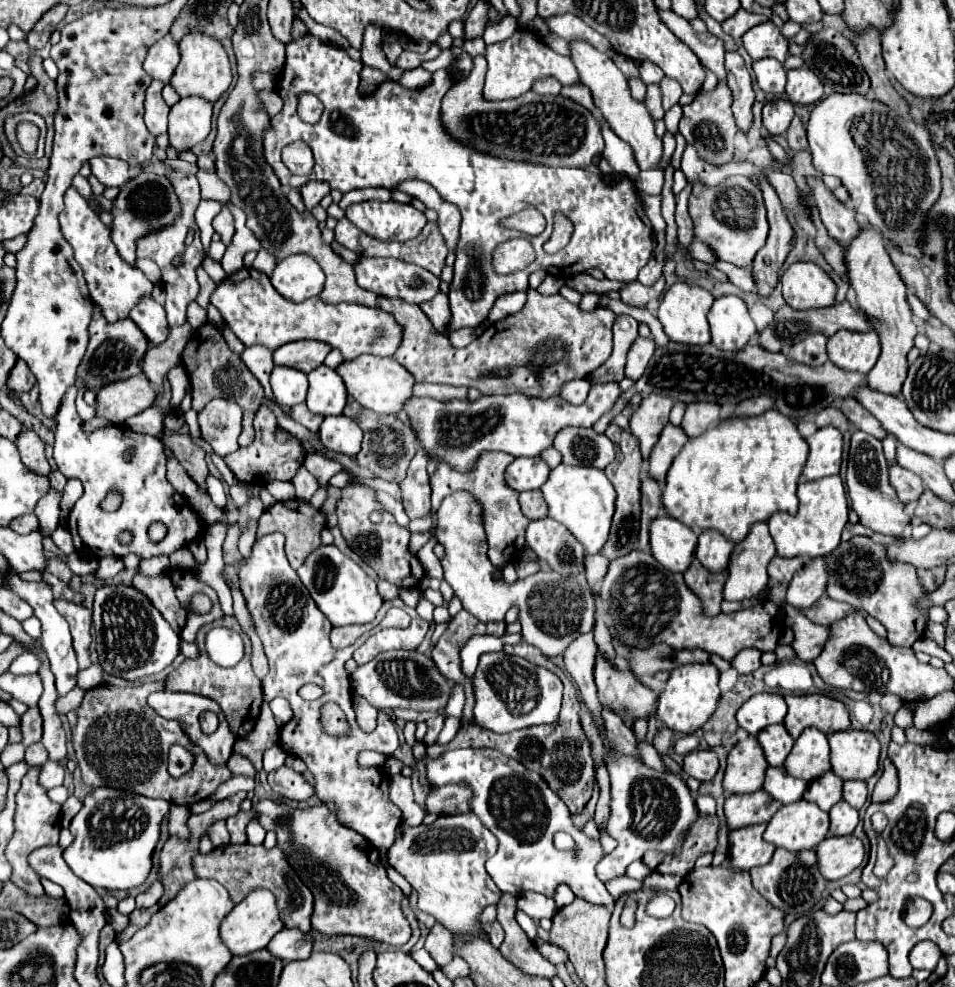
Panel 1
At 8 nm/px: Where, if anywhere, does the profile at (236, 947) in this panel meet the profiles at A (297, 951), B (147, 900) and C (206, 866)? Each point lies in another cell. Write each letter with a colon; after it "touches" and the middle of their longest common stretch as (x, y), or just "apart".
A: touches (273, 936)
B: apart
C: touches (274, 898)

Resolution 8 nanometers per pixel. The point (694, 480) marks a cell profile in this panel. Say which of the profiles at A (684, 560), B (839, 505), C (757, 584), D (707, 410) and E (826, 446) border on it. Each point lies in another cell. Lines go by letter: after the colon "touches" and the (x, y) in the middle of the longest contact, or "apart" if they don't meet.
A: touches (682, 523)
B: touches (788, 511)
C: touches (749, 530)
D: touches (707, 430)
E: touches (806, 459)

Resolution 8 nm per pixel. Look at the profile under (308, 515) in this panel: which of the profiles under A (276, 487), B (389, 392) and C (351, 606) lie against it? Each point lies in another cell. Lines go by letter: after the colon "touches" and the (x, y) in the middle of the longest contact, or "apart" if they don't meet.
A: touches (286, 500)
B: apart
C: touches (308, 555)

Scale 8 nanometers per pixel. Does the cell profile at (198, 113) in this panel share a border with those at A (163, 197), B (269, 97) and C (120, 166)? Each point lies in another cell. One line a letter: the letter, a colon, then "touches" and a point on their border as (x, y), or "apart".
A: apart
B: apart
C: apart

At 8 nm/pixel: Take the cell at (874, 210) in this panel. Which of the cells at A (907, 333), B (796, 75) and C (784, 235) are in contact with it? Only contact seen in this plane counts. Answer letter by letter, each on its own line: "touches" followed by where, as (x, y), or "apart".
A: touches (875, 228)
B: touches (818, 100)
C: apart

